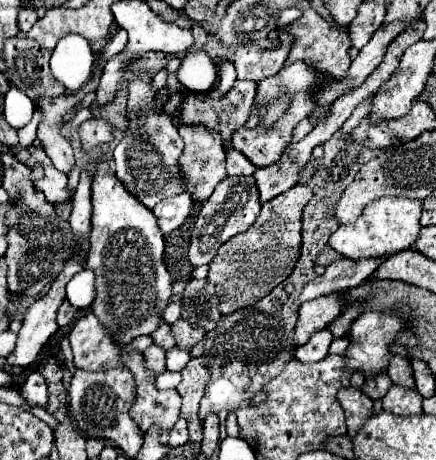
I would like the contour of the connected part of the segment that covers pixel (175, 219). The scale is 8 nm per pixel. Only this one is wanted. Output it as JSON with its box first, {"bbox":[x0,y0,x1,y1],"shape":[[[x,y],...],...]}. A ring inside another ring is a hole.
{"bbox":[152,194,192,236],"shape":[[[184,194],[184,196],[170,197],[170,200],[162,200],[160,204],[156,204],[156,208],[152,212],[158,218],[160,232],[164,236],[168,236],[178,226],[184,224],[184,220],[190,215],[191,208],[192,199],[190,195]]]}

